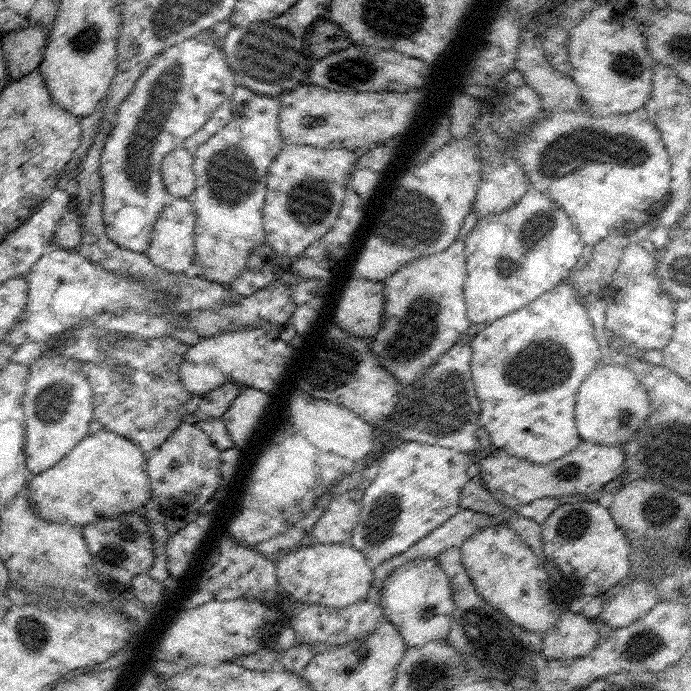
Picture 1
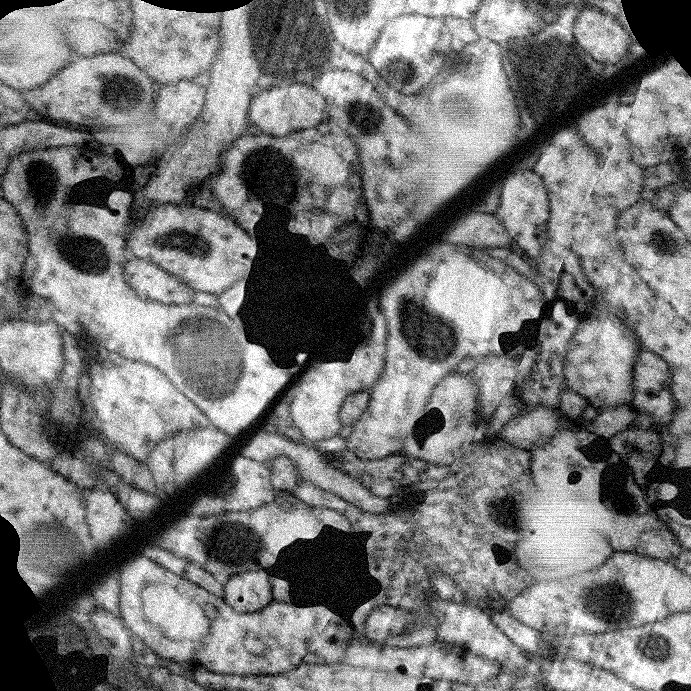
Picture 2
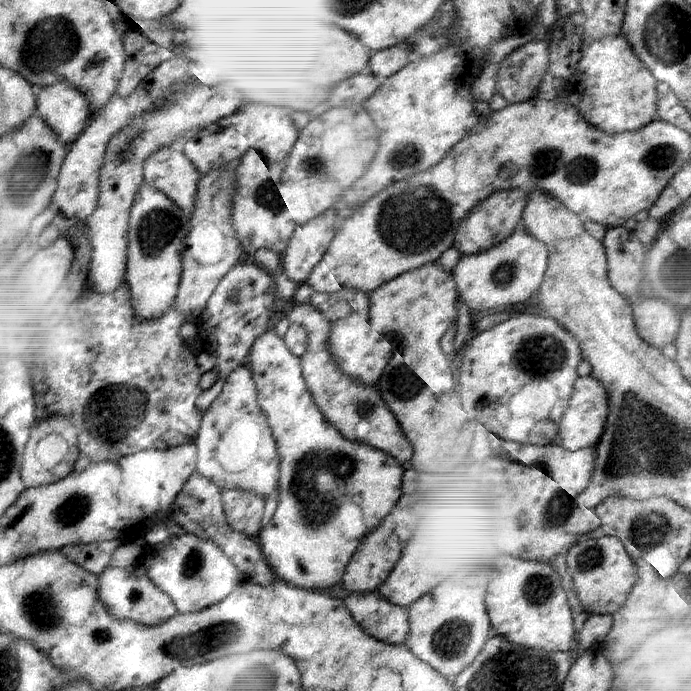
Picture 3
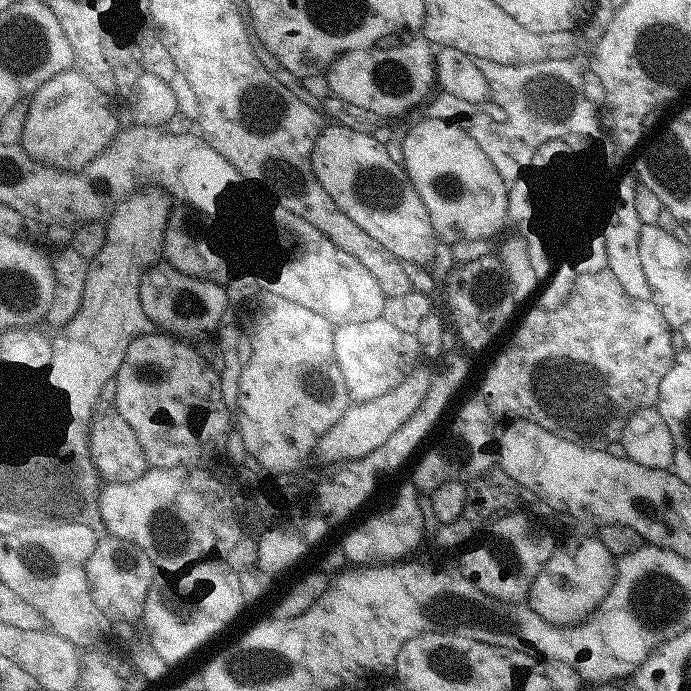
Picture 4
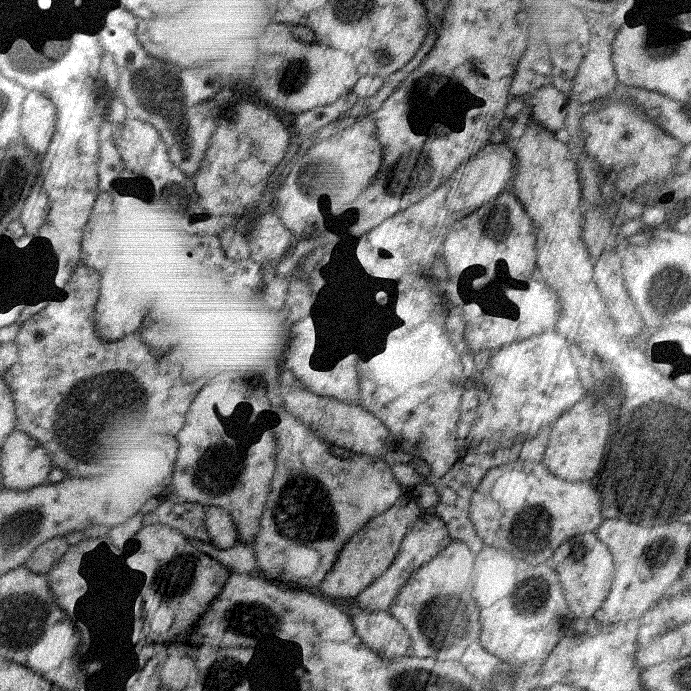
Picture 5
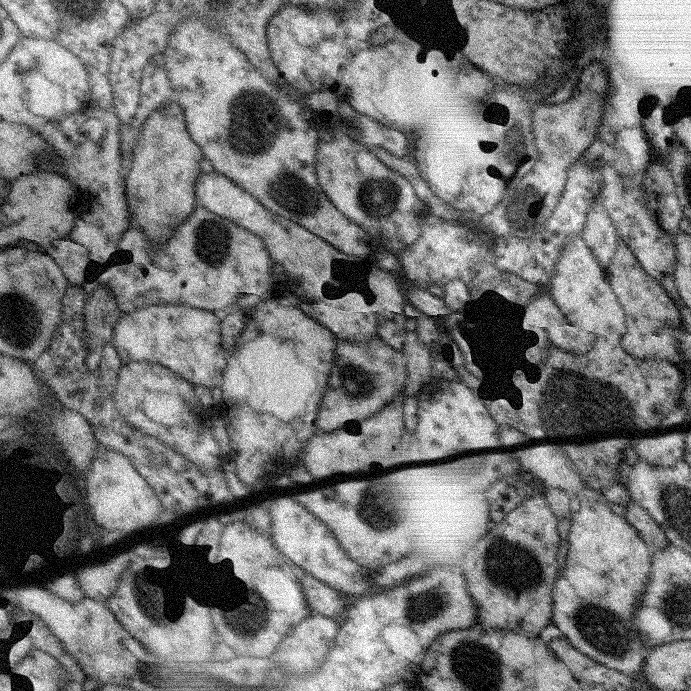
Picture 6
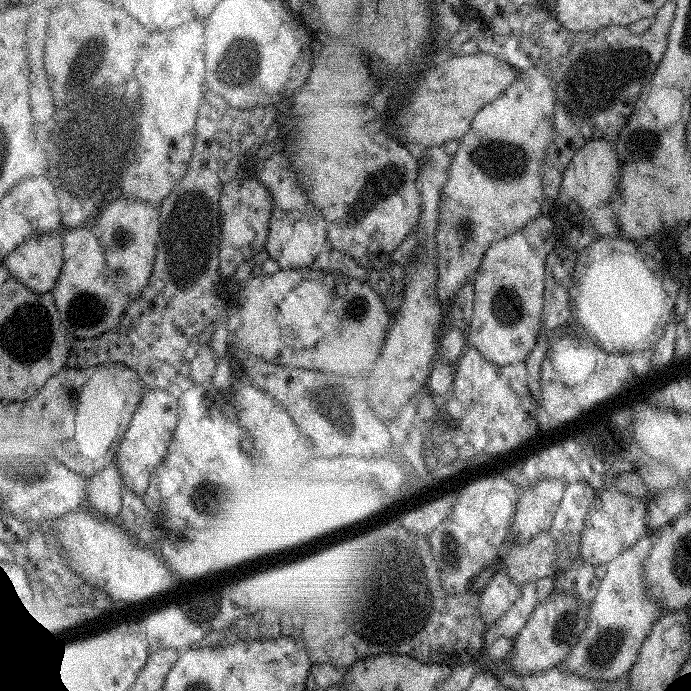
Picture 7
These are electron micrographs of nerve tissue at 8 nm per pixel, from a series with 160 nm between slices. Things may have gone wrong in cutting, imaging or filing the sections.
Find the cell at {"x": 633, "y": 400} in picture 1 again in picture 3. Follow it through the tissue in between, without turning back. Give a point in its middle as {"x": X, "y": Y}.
{"x": 583, "y": 424}

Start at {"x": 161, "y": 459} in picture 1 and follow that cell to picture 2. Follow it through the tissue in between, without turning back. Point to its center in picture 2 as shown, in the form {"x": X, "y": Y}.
{"x": 529, "y": 429}

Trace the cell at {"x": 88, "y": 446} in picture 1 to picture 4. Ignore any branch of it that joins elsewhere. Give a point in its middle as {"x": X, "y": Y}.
{"x": 599, "y": 488}

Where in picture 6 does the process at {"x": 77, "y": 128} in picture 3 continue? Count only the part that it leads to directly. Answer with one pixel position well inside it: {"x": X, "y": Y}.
{"x": 656, "y": 120}

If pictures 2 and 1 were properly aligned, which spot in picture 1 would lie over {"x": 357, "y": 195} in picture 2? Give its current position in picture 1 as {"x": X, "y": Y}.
{"x": 492, "y": 433}

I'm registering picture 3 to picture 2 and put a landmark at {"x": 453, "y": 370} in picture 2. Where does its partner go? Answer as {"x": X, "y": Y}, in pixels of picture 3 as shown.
{"x": 279, "y": 462}

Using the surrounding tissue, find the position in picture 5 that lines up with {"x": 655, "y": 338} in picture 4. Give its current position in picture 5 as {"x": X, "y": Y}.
{"x": 27, "y": 345}

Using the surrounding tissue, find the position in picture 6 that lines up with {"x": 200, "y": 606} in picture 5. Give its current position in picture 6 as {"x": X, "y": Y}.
{"x": 489, "y": 586}

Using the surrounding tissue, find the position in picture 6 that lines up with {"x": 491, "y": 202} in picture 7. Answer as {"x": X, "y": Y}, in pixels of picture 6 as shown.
{"x": 280, "y": 160}

